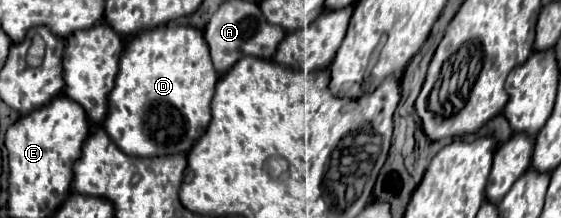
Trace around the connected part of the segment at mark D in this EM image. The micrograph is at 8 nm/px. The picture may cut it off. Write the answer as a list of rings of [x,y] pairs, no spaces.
[[[173,23],[161,25],[157,29],[143,31],[127,45],[121,55],[119,75],[115,89],[109,95],[109,113],[103,121],[105,131],[119,145],[121,151],[135,157],[155,157],[155,155],[175,155],[189,153],[193,143],[207,131],[211,121],[211,99],[217,85],[217,71],[213,69],[211,55],[207,51],[207,41],[203,33],[193,27],[177,27]]]

